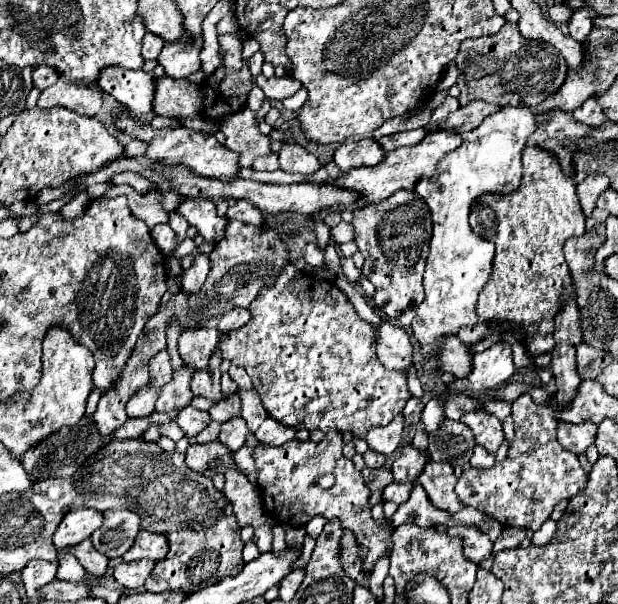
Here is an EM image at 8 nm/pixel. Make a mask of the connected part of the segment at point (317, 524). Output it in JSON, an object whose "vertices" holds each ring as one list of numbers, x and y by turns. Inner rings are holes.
{"vertices":[[315,516,306,526,305,529,309,535,314,538,317,538,319,534,321,534,324,526,325,526,325,518,323,516]]}

